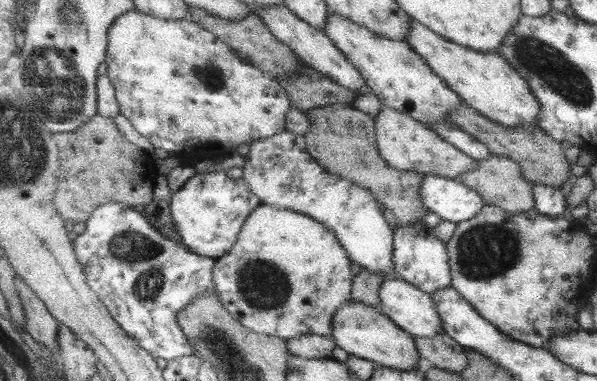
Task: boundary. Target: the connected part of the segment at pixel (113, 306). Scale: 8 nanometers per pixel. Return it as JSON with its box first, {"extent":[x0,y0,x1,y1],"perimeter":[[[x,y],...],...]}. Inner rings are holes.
{"extent":[74,202,217,363],"perimeter":[[[109,202],[98,207],[85,222],[85,231],[74,240],[79,261],[86,272],[91,289],[103,300],[111,315],[127,334],[146,349],[155,358],[162,358],[167,363],[184,356],[196,355],[195,349],[181,326],[178,313],[203,292],[216,293],[213,270],[217,258],[197,255],[186,245],[175,243],[163,237],[157,227],[151,225],[139,209],[129,209],[124,203]]]}

